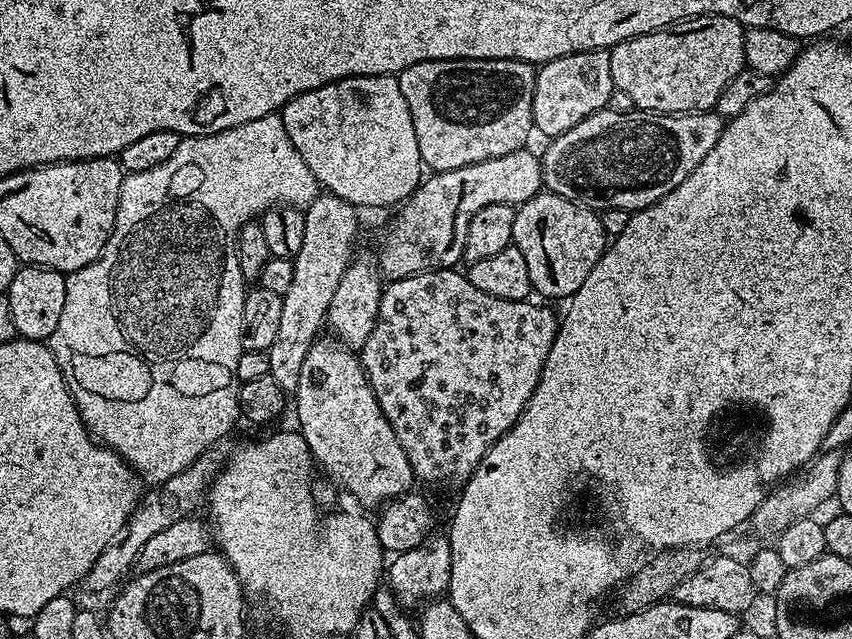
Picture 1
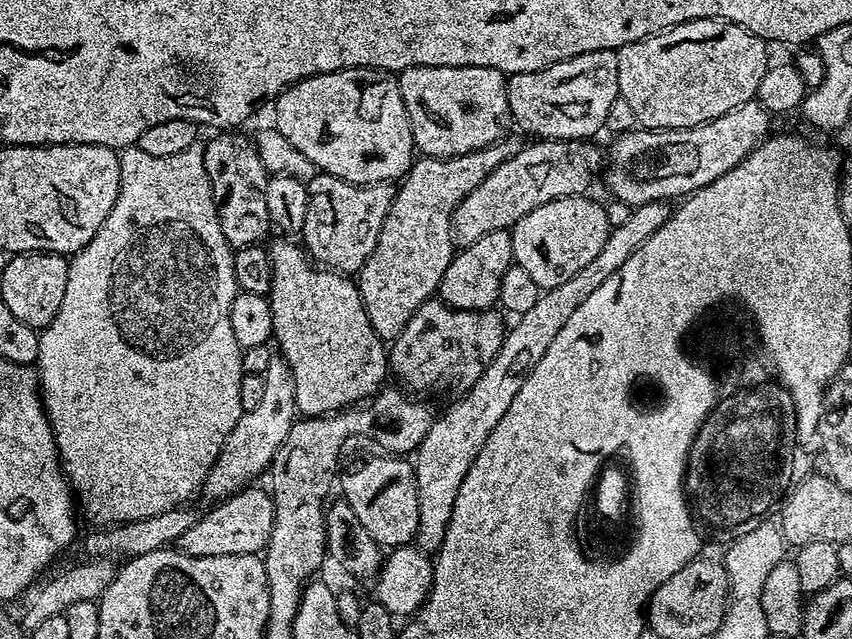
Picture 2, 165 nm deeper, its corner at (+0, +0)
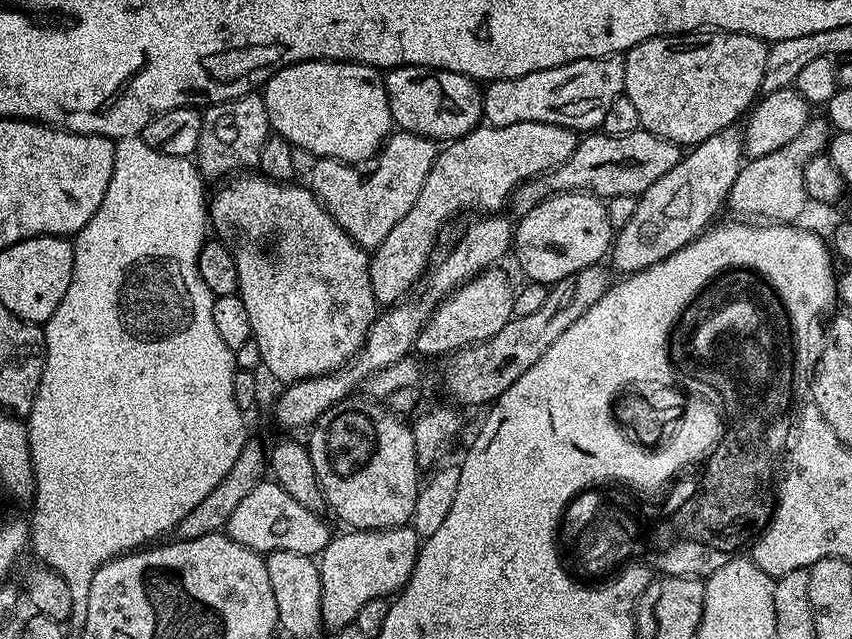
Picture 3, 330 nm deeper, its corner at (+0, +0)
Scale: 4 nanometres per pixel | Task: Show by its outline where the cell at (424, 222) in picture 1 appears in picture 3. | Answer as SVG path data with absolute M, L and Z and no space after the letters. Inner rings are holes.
M646 131L631 132L621 136L606 136L603 134L588 134L577 143L574 154L568 161L558 166L554 172L537 176L534 180L525 180L510 197L510 208L516 211L517 217L525 216L528 211L539 204L549 193L586 192L601 198L630 194L639 197L666 170L670 170L680 161L681 145L662 139Z

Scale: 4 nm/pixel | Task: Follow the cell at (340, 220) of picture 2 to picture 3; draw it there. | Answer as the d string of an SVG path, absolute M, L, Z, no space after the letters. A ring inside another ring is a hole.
M396 130L385 140L369 172L360 173L357 165L342 160L320 158L310 173L310 187L355 244L374 250L386 239L386 234L406 218L410 206L414 206L422 191L422 182L426 182L426 174L430 174L430 166L434 166L437 151L437 141Z

